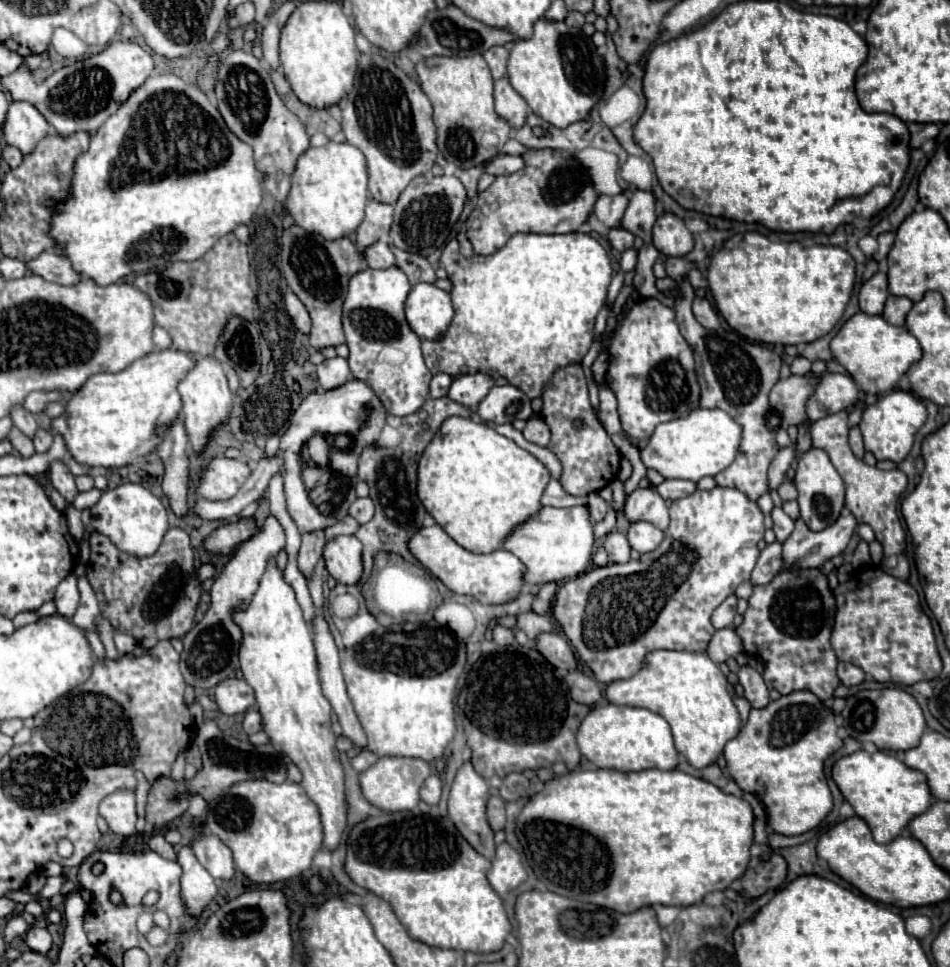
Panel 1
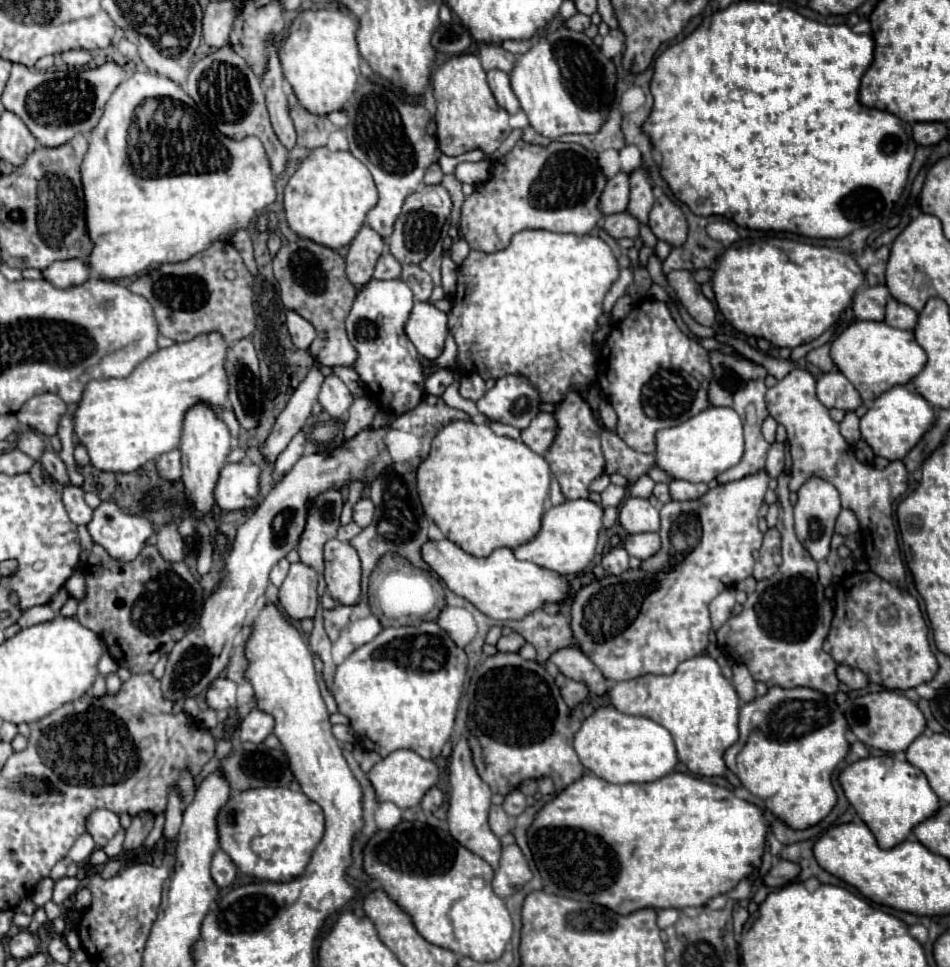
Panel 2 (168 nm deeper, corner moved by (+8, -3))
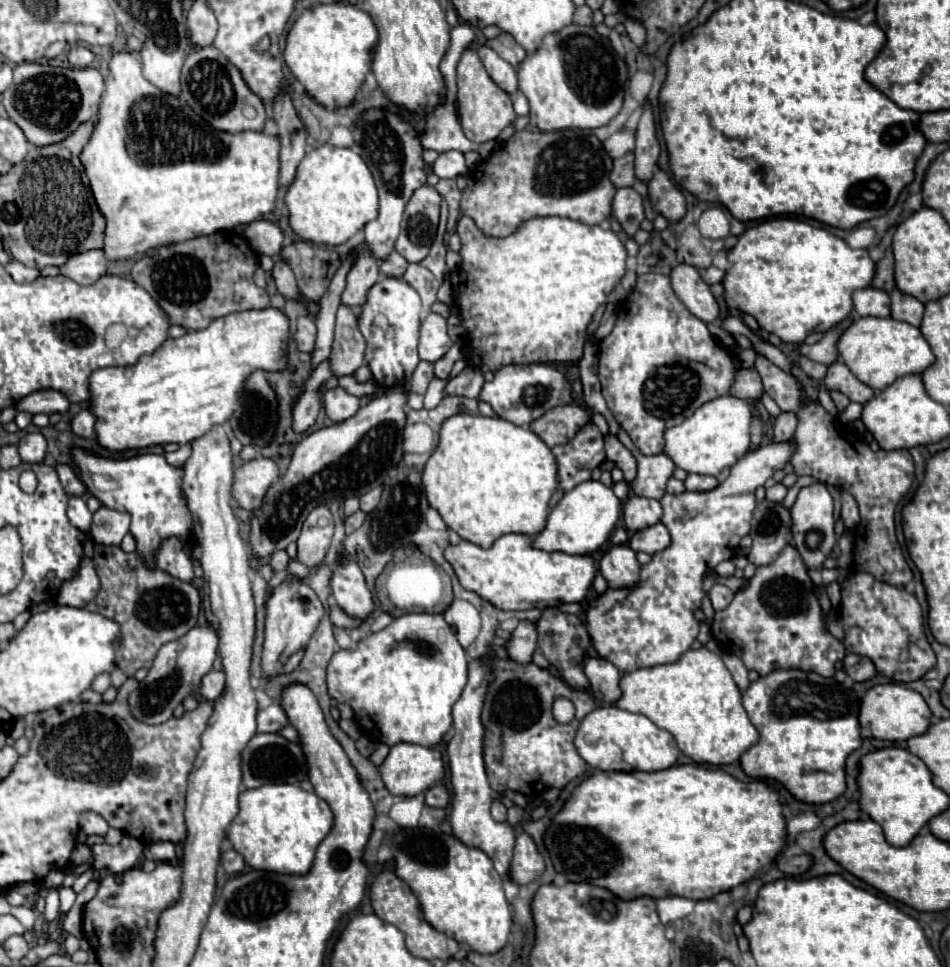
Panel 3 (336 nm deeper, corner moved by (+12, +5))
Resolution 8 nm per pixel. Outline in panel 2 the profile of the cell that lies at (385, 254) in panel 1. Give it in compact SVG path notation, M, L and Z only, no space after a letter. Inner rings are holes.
M382 254L376 262L374 278L388 280L388 278L398 278L398 276L400 276L400 262L390 254Z

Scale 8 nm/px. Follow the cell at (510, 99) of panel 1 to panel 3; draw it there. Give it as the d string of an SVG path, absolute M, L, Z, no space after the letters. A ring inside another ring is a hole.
M480 46L478 48L478 56L480 60L484 62L490 78L502 86L502 90L506 90L508 94L516 94L518 92L518 78L516 78L516 70L506 62L502 60L492 48L488 46Z

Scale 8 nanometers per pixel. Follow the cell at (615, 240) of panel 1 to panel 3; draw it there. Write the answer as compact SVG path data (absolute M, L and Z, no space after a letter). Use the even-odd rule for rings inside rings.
M618 188L612 204L614 212L612 216L622 224L622 228L634 236L636 230L640 228L640 222L644 220L644 206L642 206L642 196L632 188Z

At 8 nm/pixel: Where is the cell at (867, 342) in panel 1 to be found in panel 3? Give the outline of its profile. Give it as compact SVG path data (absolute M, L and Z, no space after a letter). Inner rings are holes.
M858 318L838 340L840 358L850 366L854 376L874 390L884 390L896 378L918 372L934 364L934 354L920 328L894 318Z

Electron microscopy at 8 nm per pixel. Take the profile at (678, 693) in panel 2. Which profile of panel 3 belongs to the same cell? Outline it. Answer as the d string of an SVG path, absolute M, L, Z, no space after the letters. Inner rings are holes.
M708 648L688 650L672 664L640 668L630 674L624 674L620 686L622 686L622 698L616 702L616 706L628 712L642 714L650 718L656 726L668 730L676 738L678 748L698 764L724 766L724 764L738 762L738 758L752 744L758 742L758 730L752 726L752 722L746 716L746 710L742 706L742 694L734 684L732 674L724 666L722 658L710 652Z

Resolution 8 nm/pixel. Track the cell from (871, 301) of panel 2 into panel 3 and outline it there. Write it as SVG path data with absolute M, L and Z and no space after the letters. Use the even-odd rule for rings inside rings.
M864 288L854 292L854 310L860 316L878 316L888 318L890 316L890 296L884 290Z

